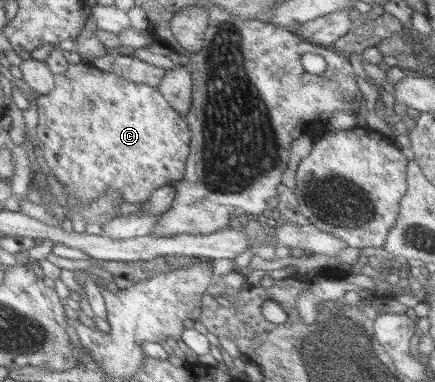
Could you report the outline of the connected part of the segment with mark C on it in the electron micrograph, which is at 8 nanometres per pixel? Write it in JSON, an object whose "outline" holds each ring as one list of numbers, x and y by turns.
{"outline":[[86,61,69,64,68,69,64,73,54,76,54,83,54,89,48,93,48,95,37,96,39,120,35,134,37,141,42,143,40,148,42,149,44,161,46,161,46,165,50,168,51,175,56,177,58,183,64,187,65,192,70,194,70,198,72,198,74,202,92,202,92,200,104,196,106,190,112,189,114,192,120,194,120,198,122,198,122,202,124,203,144,204,148,200,148,197,150,197,156,189,159,189,159,187,170,185,172,182,178,183,184,178,184,169,187,166,192,133,190,133,187,121,182,118,175,109,170,107,170,104,159,92,158,88,134,81,126,81,114,73,104,73,104,70,100,70]]}

